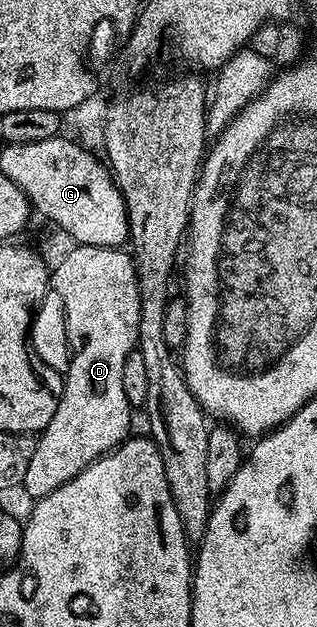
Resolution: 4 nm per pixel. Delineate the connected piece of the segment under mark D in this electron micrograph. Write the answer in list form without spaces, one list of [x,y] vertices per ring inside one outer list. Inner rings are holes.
[[[82,244],[72,247],[72,251],[67,250],[60,264],[53,266],[48,277],[49,288],[59,294],[64,299],[67,339],[71,349],[69,369],[63,376],[62,393],[58,399],[57,409],[52,415],[52,420],[45,429],[37,436],[36,450],[32,453],[32,458],[28,461],[28,470],[24,473],[24,481],[20,484],[21,490],[25,490],[33,500],[39,500],[48,493],[54,492],[60,485],[66,484],[74,476],[78,476],[88,465],[97,461],[101,455],[107,455],[114,448],[126,442],[130,431],[130,414],[132,408],[128,397],[124,397],[124,361],[137,348],[138,330],[140,329],[140,289],[138,288],[138,274],[134,268],[134,256],[129,250],[122,247],[92,247]]]

